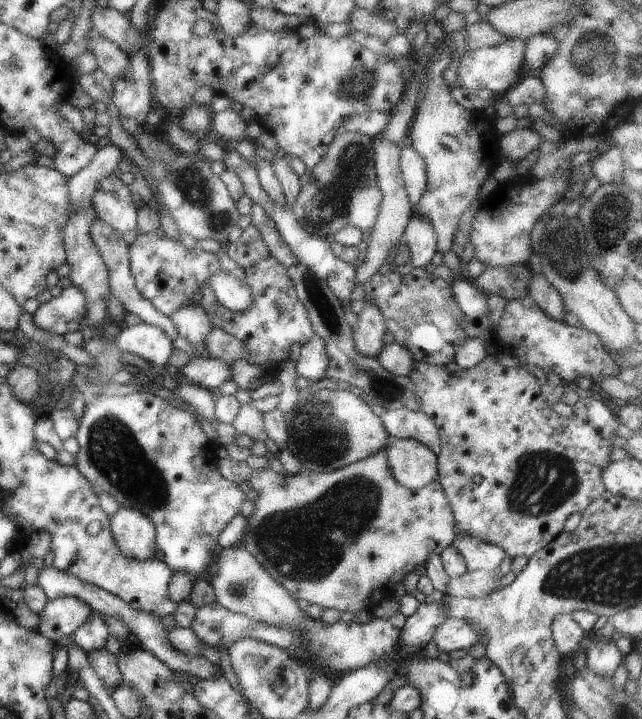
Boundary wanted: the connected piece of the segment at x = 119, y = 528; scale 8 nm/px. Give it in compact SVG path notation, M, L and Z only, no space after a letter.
M96 491L102 510L116 508L118 510L110 516L111 532L120 552L134 560L148 560L156 555L156 526L154 522L144 516L142 512L122 506L118 500L108 496L106 492Z

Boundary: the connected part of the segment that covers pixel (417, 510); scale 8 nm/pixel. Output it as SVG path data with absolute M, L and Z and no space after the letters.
M380 448L373 456L368 456L364 460L348 464L333 472L315 472L304 469L300 475L278 474L270 468L252 470L250 475L250 486L258 492L258 497L254 501L256 507L254 514L247 518L246 530L242 536L242 546L250 552L258 563L276 580L294 600L306 600L309 604L316 604L328 609L337 609L340 612L357 612L364 610L373 614L374 610L380 605L382 600L392 598L396 591L396 585L403 582L403 578L409 573L414 572L414 568L425 567L430 556L440 555L452 545L454 541L455 526L454 512L448 503L448 498L440 486L440 482L433 481L423 488L412 489L400 485L392 475L386 448Z

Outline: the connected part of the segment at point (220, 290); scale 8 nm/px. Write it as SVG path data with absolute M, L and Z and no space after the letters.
M218 270L210 276L208 286L213 291L213 296L224 308L232 312L248 312L252 308L252 292L246 282L241 282L237 277L225 270Z

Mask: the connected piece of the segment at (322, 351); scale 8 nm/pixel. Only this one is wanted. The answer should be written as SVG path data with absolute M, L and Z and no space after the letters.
M312 336L306 344L301 346L300 358L296 362L297 376L320 382L328 378L330 358L326 351L324 340L320 336Z

